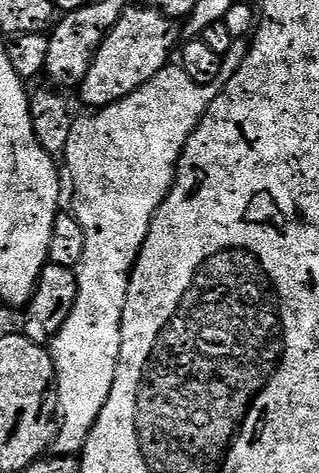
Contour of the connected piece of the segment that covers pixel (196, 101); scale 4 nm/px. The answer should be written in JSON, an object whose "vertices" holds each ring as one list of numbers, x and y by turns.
{"vertices":[[168,67,125,99,92,112,92,117,75,117,73,131,69,131,69,143,62,156,67,160,67,169,75,184,75,201,79,206,74,206,73,212,85,231,85,255,77,267,79,298,65,327,49,346,55,361,59,403,65,414,57,438,60,454,82,454,87,437,109,399,119,366,123,309,127,305,131,274,135,272,155,214,163,208,164,199,175,186,183,148,207,114,207,108,214,103,216,92,215,85,197,83,181,67]]}

